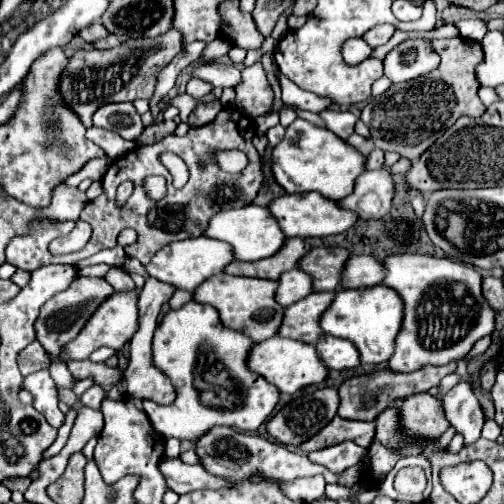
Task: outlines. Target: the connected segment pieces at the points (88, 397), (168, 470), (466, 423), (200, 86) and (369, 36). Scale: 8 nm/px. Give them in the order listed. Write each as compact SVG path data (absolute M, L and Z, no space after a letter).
M92 386L92 388L88 388L88 390L82 394L80 402L82 402L84 406L88 406L88 408L100 410L100 406L102 406L102 400L104 400L104 398L106 398L104 390L102 390L100 386Z
M162 458L158 468L160 468L168 488L180 496L186 492L202 490L202 488L224 488L224 486L228 486L228 482L222 482L220 478L204 472L204 468L200 468L200 464L188 466L188 464L182 464L180 458L174 458L174 460Z
M462 380L452 390L448 390L442 404L448 422L456 428L456 432L464 434L464 444L472 444L476 438L480 438L486 418L468 382Z
M192 78L192 80L188 82L188 86L186 86L186 92L188 92L190 96L194 96L194 98L202 98L202 96L210 94L212 88L214 88L214 86L212 86L210 82L200 80L200 78Z
M378 24L378 26L374 26L374 28L370 28L362 38L364 38L364 42L368 44L368 46L380 46L380 44L386 44L390 38L392 38L392 34L394 34L394 26L390 26L390 24Z

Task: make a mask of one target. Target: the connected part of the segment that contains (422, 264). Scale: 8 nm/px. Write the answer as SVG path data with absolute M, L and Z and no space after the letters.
M424 254L388 256L382 266L386 270L384 284L396 290L404 304L402 326L388 362L392 372L412 372L424 364L440 366L460 360L476 340L492 332L494 310L488 308L482 296L482 276L474 268L458 260Z

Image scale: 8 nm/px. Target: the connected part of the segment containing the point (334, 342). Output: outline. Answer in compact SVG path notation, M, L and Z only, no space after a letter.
M320 336L320 340L316 342L316 350L328 370L346 370L360 364L356 348L348 340L340 340L334 336Z

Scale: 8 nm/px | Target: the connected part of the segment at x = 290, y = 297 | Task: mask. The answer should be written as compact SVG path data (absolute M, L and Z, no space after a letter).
M288 270L278 278L278 288L276 288L276 302L280 306L288 306L296 300L302 300L312 292L312 278L304 274L302 270Z

